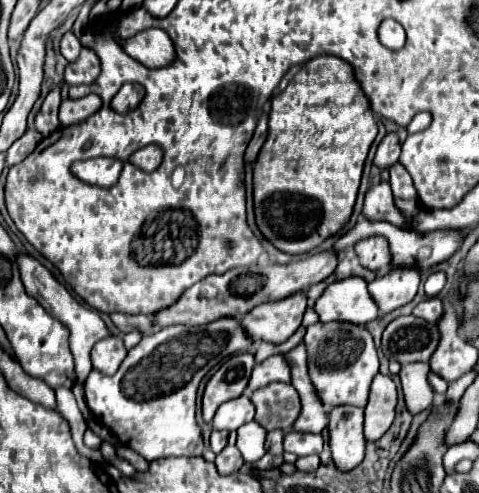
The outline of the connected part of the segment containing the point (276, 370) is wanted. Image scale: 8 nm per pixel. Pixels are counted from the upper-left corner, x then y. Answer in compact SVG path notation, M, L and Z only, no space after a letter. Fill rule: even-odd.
M284 354L270 356L264 360L264 363L256 365L250 377L250 391L256 391L258 387L266 387L270 383L290 383L291 370L290 365L285 361Z

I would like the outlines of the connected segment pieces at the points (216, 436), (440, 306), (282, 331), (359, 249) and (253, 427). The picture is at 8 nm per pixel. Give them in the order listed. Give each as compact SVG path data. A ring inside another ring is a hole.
M212 431L212 437L210 437L212 451L218 455L226 445L228 445L228 431Z
M430 297L430 299L422 301L422 303L414 309L414 315L416 315L416 317L422 317L422 319L426 319L426 321L436 323L436 321L440 321L440 317L444 315L444 303L442 303L440 297Z
M296 293L278 303L262 303L254 307L254 311L248 311L248 315L242 317L242 327L246 327L246 335L250 335L250 341L268 341L272 345L280 345L296 333L296 329L302 323L304 311L306 311L306 293Z
M372 235L354 245L354 251L360 259L360 265L370 271L382 271L390 265L392 255L388 241L381 235Z
M250 421L238 429L238 443L236 447L240 449L244 461L258 461L266 451L264 451L264 439L266 439L266 429L260 427L256 421Z

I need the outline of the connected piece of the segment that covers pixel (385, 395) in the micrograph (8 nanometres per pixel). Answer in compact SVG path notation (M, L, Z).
M376 375L370 399L366 405L366 421L364 421L364 437L368 441L380 439L392 425L396 415L396 403L398 403L398 391L392 377Z

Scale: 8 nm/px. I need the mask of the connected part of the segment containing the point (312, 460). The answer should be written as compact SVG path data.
M308 455L308 457L298 457L296 467L298 471L316 471L320 465L320 457L318 455Z

